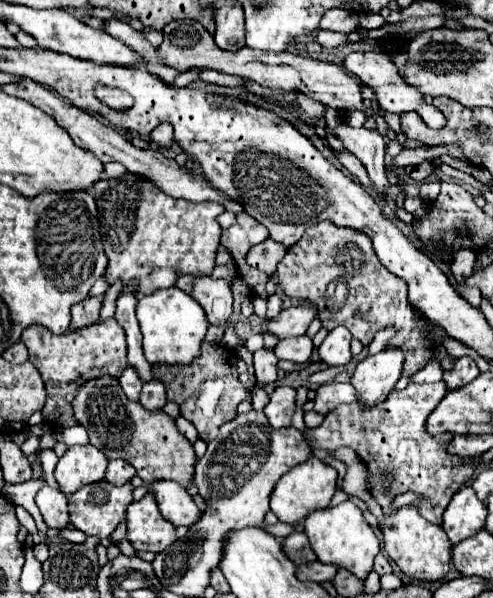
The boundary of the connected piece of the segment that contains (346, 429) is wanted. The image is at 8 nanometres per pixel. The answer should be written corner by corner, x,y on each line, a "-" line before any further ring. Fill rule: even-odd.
444,381
438,383
408,383
402,391
390,391
390,395
374,407
366,405
338,405
332,409
320,427
306,429
304,439
312,449
336,451
340,447
350,447
366,463
370,471
370,493
384,509
384,515
390,513
390,501
394,495
404,491
414,491
430,501
416,503
422,517
430,523
440,525
442,513
450,497
474,475
474,465
462,463
456,455
446,451
452,433
430,435
426,429
426,419
436,409
436,405
446,395

